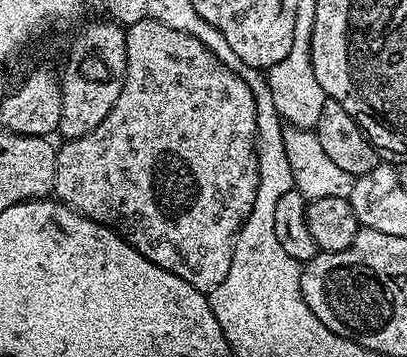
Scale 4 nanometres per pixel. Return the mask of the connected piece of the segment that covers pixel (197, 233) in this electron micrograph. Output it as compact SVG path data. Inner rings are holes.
M145 19L127 26L126 39L126 75L122 83L122 91L118 95L118 103L110 107L110 115L81 137L73 137L63 142L56 151L56 166L54 167L54 187L52 193L55 200L68 205L75 213L82 214L99 225L107 225L119 237L122 237L134 251L138 251L150 263L178 275L178 279L186 279L190 287L201 291L210 291L226 279L226 271L230 271L232 248L236 242L236 234L240 225L248 217L252 209L256 188L260 182L260 172L256 166L256 97L250 87L240 78L239 72L227 69L206 46L194 35L168 27L166 23L158 23Z

